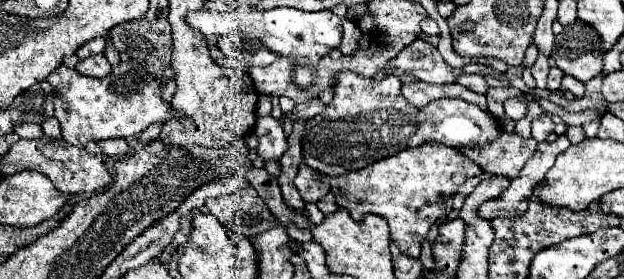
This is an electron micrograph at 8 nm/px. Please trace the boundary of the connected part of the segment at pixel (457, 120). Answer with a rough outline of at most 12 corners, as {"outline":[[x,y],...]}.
{"outline":[[338,75],[308,121],[304,163],[344,175],[428,141],[466,149],[502,133],[464,99],[418,109],[400,79]]}

